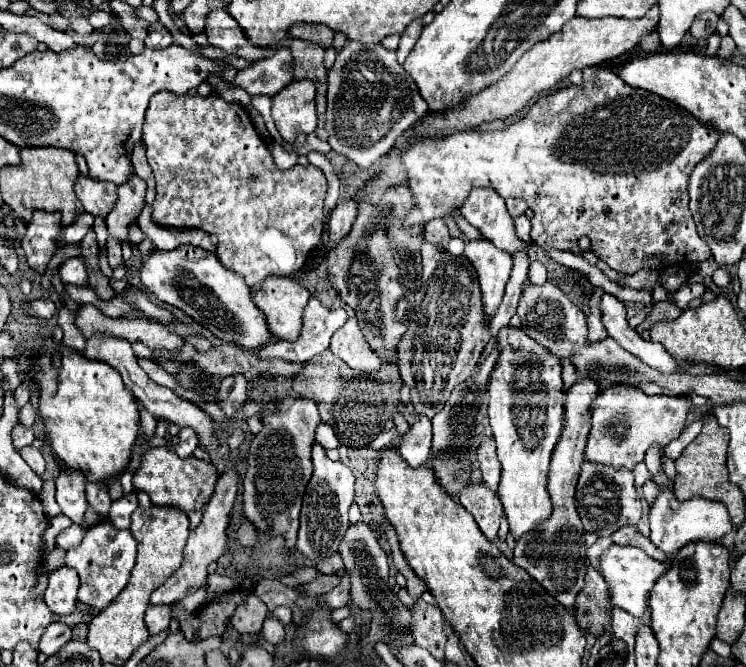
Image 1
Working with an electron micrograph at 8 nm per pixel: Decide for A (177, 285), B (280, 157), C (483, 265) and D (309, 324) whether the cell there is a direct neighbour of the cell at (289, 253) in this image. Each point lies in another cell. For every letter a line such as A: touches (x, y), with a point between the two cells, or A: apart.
A: touches (233, 271)
B: touches (274, 162)
C: apart
D: apart

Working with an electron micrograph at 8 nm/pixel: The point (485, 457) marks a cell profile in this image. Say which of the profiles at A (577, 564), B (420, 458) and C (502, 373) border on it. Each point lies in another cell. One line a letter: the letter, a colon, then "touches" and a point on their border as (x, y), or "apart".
A: apart
B: apart
C: touches (501, 468)

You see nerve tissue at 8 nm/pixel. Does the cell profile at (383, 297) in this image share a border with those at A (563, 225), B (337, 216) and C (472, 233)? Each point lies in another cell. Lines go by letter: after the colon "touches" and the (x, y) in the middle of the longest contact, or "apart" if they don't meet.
A: touches (411, 209)
B: touches (352, 225)
C: apart

